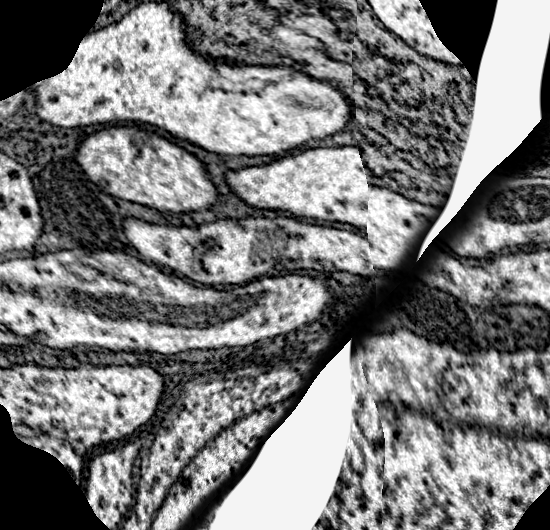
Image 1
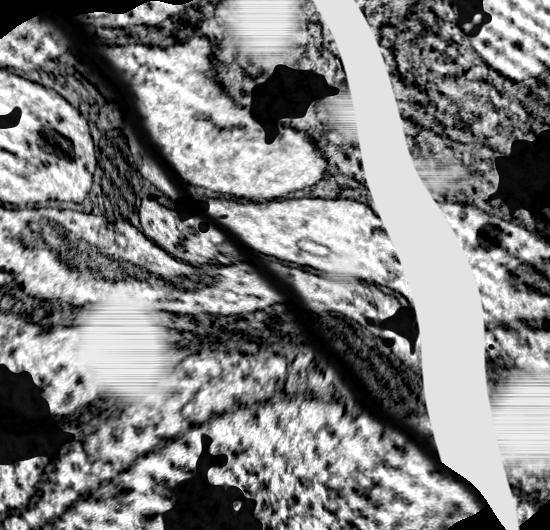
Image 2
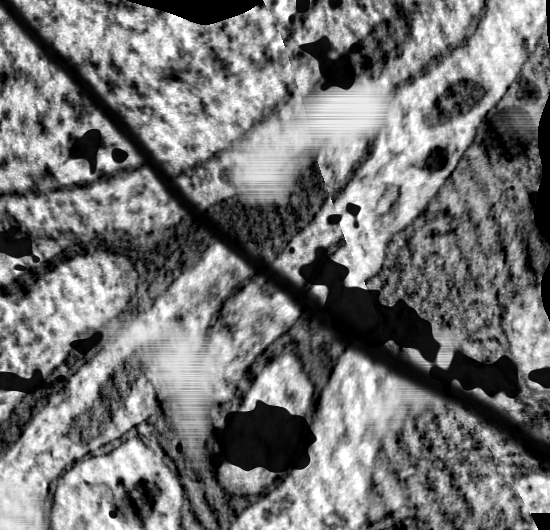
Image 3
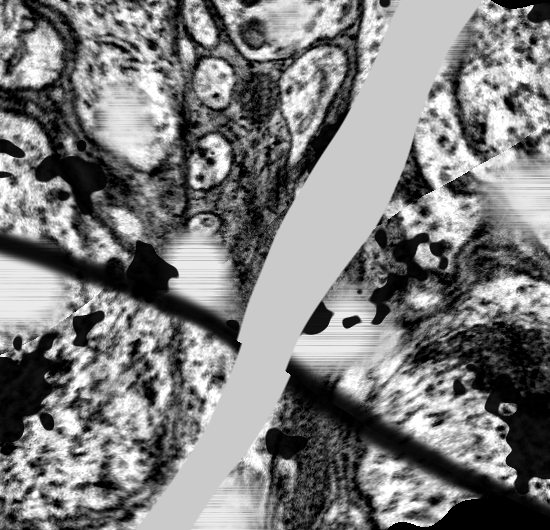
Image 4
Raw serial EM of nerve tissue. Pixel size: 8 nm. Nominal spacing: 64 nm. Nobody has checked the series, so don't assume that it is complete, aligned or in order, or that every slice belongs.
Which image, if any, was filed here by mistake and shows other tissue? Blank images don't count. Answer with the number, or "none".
4

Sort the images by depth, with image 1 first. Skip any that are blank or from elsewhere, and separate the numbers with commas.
1, 2, 3

